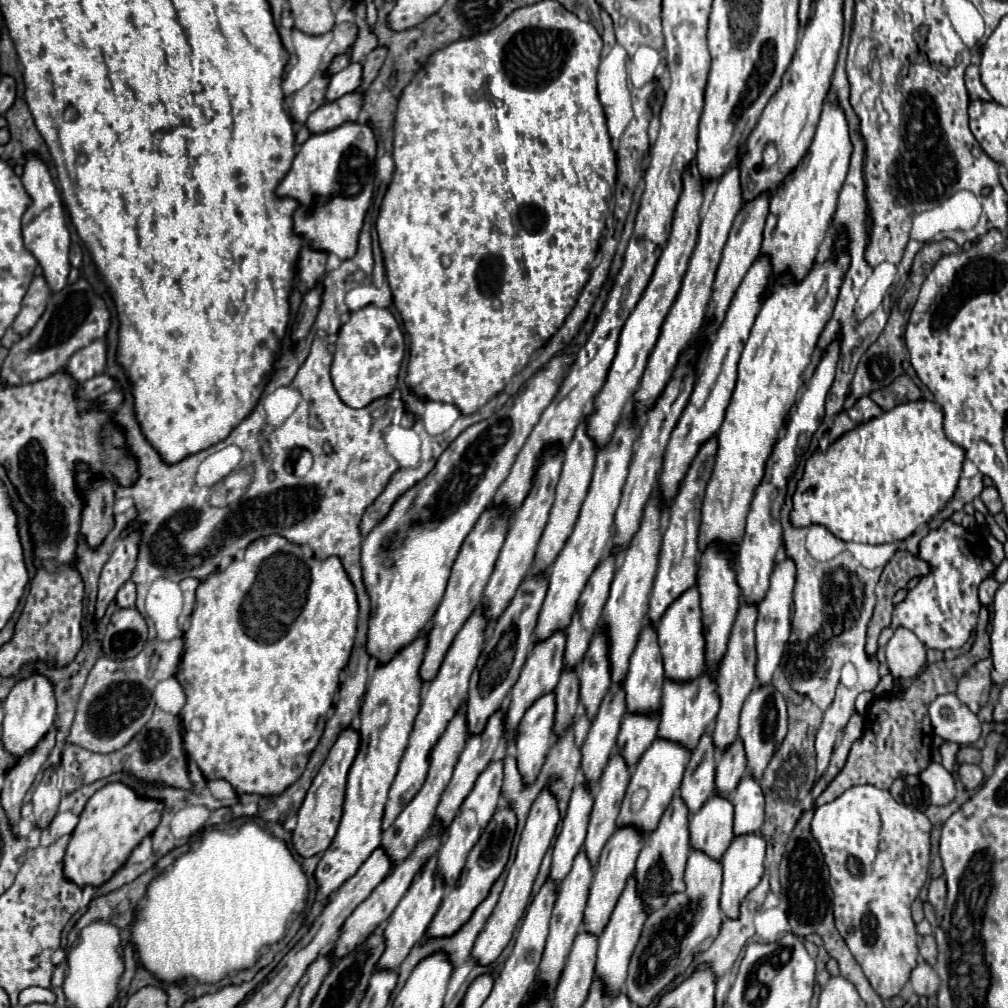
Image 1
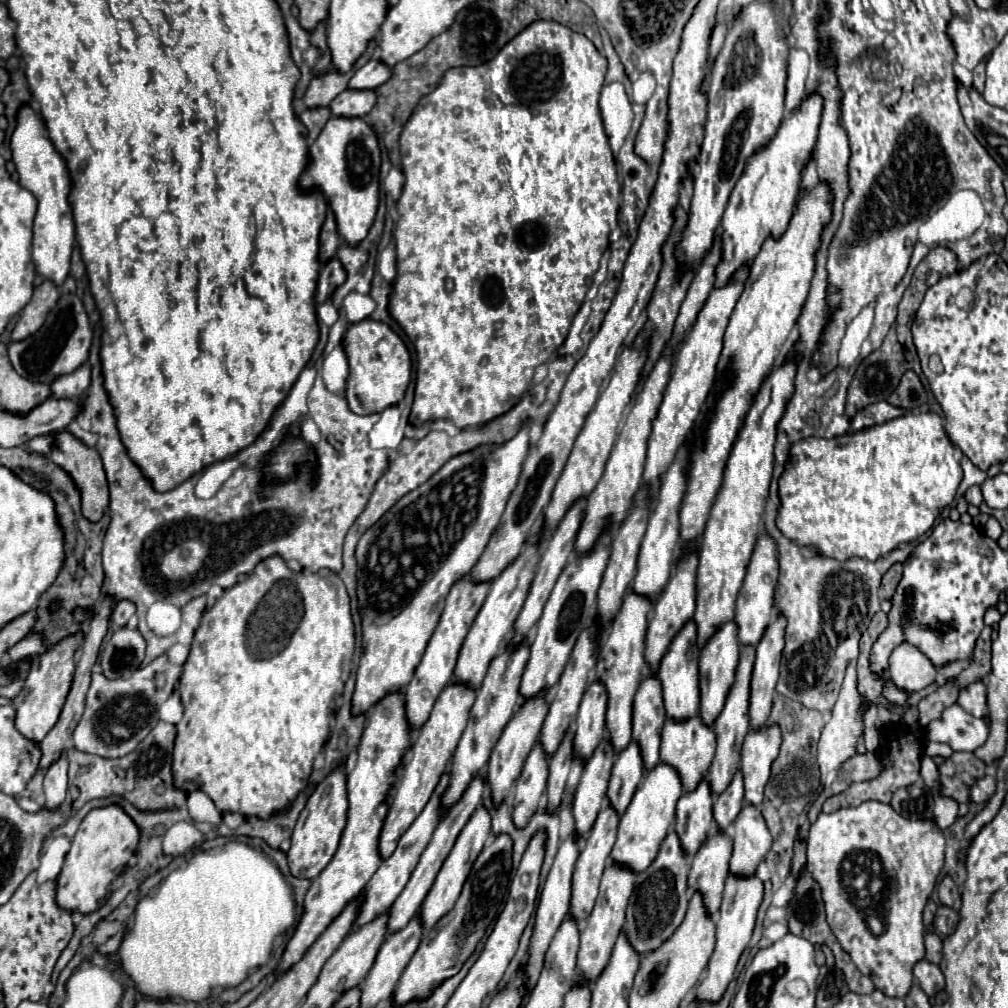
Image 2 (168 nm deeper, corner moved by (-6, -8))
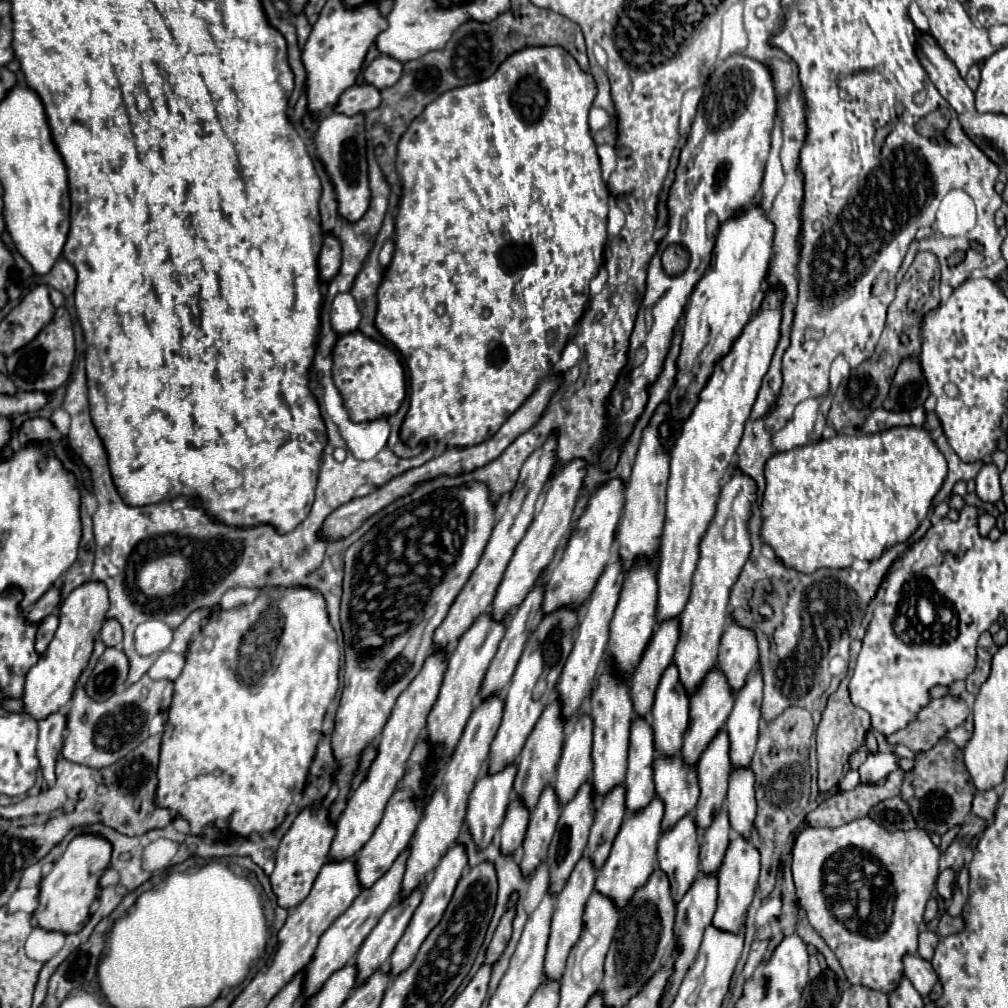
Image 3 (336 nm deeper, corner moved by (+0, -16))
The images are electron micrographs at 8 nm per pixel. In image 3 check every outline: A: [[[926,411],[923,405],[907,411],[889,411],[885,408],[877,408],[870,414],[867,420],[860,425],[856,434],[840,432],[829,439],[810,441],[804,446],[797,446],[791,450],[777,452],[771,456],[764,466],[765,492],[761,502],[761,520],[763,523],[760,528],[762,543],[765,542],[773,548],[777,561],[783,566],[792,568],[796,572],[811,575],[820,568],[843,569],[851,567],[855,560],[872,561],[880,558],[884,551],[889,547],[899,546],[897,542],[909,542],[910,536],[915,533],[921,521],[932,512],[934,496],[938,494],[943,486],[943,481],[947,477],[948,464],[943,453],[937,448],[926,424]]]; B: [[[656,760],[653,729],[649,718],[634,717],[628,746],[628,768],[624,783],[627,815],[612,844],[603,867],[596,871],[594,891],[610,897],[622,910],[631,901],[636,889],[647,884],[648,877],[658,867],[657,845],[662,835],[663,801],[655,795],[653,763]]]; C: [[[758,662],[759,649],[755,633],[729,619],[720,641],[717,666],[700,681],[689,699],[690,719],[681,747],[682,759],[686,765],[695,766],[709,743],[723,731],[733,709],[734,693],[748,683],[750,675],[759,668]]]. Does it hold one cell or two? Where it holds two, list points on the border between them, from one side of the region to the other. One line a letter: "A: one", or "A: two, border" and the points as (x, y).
A: two, border (925, 426), (900, 425), (889, 427), (877, 433), (857, 431)
B: two, border (655, 797), (637, 811), (627, 814)
C: two, border (717, 666), (726, 679), (734, 692)

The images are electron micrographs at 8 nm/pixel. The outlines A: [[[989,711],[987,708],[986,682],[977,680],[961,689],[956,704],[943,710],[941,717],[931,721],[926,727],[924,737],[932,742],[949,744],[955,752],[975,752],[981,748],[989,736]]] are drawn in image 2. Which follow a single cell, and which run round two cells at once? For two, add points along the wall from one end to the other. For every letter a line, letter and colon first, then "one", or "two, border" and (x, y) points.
A: two, border (956, 703), (972, 715), (986, 719)

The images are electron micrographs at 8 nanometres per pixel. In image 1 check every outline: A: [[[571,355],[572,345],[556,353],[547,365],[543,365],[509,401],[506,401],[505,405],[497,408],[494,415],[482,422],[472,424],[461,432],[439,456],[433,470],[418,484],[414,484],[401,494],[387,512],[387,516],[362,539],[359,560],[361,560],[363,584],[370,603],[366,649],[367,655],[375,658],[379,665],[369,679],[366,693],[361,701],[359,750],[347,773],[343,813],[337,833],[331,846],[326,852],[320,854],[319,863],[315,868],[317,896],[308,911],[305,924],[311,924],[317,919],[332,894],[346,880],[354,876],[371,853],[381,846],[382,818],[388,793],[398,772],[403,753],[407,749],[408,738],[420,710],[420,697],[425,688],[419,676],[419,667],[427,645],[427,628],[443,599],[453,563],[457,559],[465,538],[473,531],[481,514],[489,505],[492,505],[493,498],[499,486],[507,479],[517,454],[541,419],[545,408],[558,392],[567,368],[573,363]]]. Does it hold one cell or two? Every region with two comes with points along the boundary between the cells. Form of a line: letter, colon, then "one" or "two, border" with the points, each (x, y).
A: two, border (426, 630), (405, 645), (388, 661), (379, 665)

